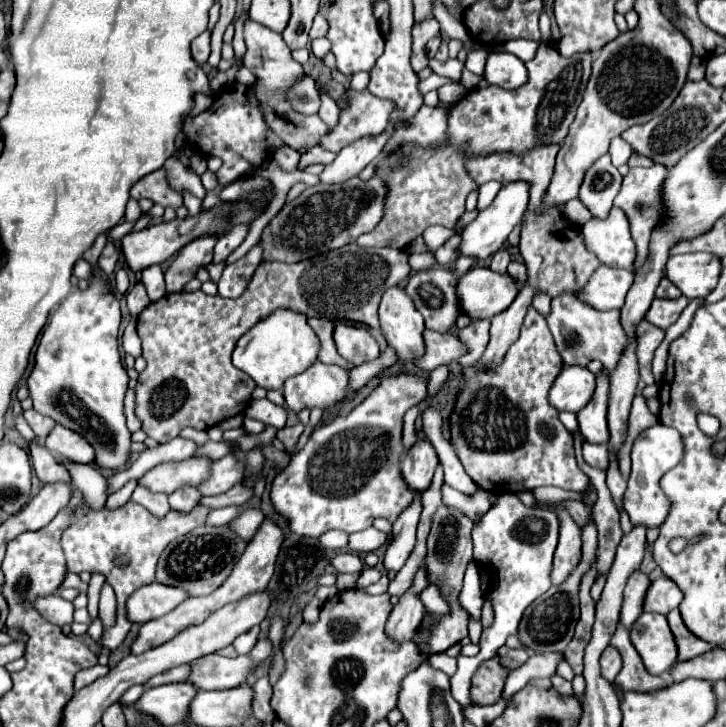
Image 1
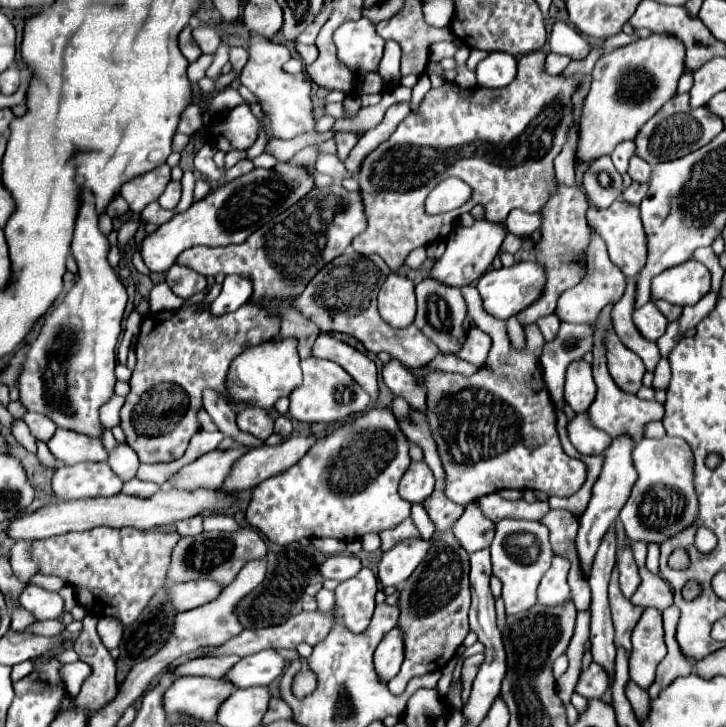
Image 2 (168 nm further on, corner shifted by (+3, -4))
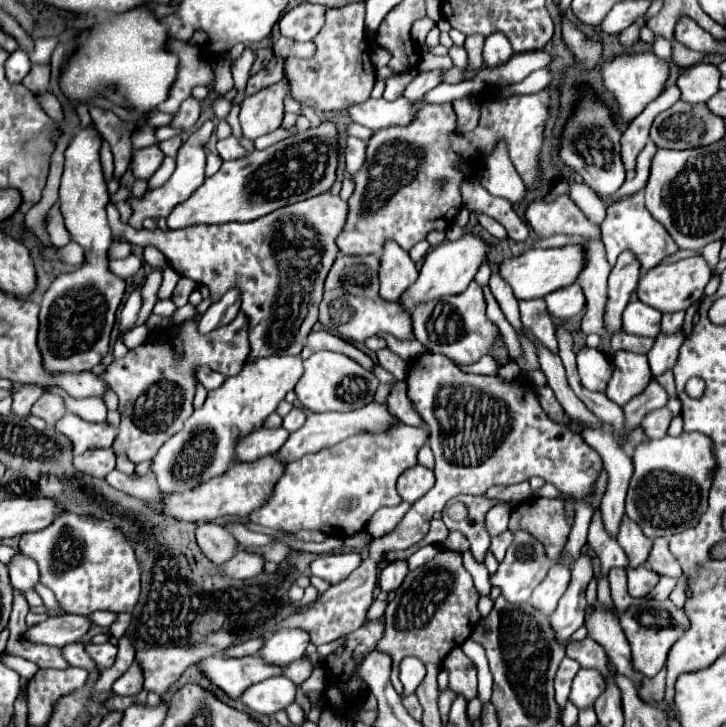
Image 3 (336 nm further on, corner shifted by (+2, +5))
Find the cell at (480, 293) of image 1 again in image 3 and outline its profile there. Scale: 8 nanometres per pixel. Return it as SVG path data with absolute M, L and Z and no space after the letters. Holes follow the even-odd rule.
M572 244L548 250L526 250L518 258L504 260L500 264L500 274L512 286L514 296L518 300L530 300L530 298L544 298L554 290L574 284L584 266L586 266L586 248L582 244Z

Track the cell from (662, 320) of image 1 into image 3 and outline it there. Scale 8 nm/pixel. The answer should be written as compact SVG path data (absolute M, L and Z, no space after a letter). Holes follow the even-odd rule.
M634 300L624 308L622 330L638 336L656 338L660 332L660 318L662 314L656 308L642 304L640 300Z

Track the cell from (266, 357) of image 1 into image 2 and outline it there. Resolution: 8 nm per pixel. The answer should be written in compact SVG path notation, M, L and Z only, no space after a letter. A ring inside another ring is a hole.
M285 337L277 341L265 341L255 347L245 349L241 355L237 355L231 363L229 375L227 375L227 389L229 389L229 401L239 403L245 401L253 407L269 409L279 397L287 397L291 389L301 385L301 367L299 367L299 353L297 353L297 339Z

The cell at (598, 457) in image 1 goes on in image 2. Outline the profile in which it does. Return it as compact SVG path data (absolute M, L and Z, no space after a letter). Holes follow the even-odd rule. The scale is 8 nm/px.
M579 413L571 423L569 423L569 439L573 443L573 447L581 453L581 455L601 455L603 449L609 445L611 437L607 433L601 433L599 429L595 429L589 419L587 413Z

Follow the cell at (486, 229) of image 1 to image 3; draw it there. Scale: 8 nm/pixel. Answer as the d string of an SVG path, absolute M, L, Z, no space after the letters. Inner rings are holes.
M466 232L460 240L454 240L454 242L442 242L440 246L432 248L426 254L418 280L402 294L398 304L404 310L412 312L420 302L432 302L432 300L440 300L444 296L454 296L454 294L464 292L468 288L468 284L474 280L474 276L486 256L488 256L488 244L484 238L480 238L474 232Z

